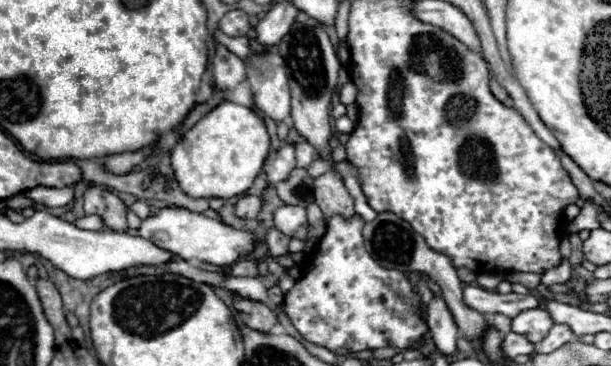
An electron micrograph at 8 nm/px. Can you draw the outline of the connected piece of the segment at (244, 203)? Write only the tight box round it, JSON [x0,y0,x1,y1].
[235,196,263,218]

